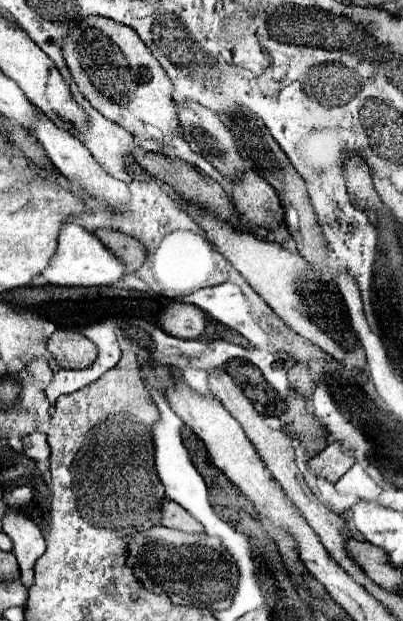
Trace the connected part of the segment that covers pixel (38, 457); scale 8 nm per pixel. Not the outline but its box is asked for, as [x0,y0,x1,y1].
[23,433,49,461]

